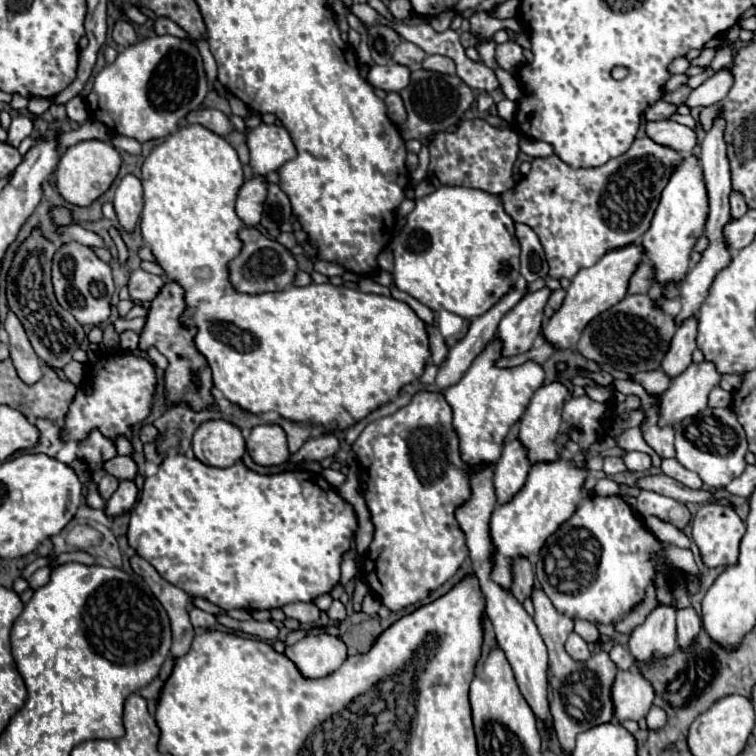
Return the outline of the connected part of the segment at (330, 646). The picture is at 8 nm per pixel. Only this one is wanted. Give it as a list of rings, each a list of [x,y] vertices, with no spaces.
[[[308,635],[284,651],[304,677],[318,679],[334,673],[348,657],[348,647],[334,635]]]

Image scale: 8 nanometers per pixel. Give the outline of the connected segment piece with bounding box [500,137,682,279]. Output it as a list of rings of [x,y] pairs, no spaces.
[[[636,137],[628,153],[592,169],[572,169],[556,155],[550,155],[548,159],[538,157],[532,161],[532,171],[522,177],[514,189],[508,189],[500,197],[504,211],[516,223],[528,225],[538,235],[550,265],[550,277],[572,279],[582,267],[592,267],[596,261],[600,261],[604,253],[622,249],[624,245],[632,245],[642,239],[642,235],[648,231],[648,225],[652,223],[656,205],[660,203],[660,193],[664,191],[664,185],[668,185],[668,177],[680,161],[682,155],[672,147],[660,145],[650,137]]]

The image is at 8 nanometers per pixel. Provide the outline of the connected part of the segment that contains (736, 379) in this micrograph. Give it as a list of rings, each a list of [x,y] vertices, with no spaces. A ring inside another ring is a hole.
[[[722,375],[722,389],[724,391],[736,391],[736,389],[740,389],[740,381],[742,381],[742,377],[744,375]]]

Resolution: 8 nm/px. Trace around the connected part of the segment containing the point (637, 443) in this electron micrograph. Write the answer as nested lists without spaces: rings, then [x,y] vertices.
[[[640,426],[629,428],[619,436],[615,436],[617,446],[624,452],[641,451],[651,456],[652,464],[655,467],[660,467],[661,459],[657,453],[645,442]]]

